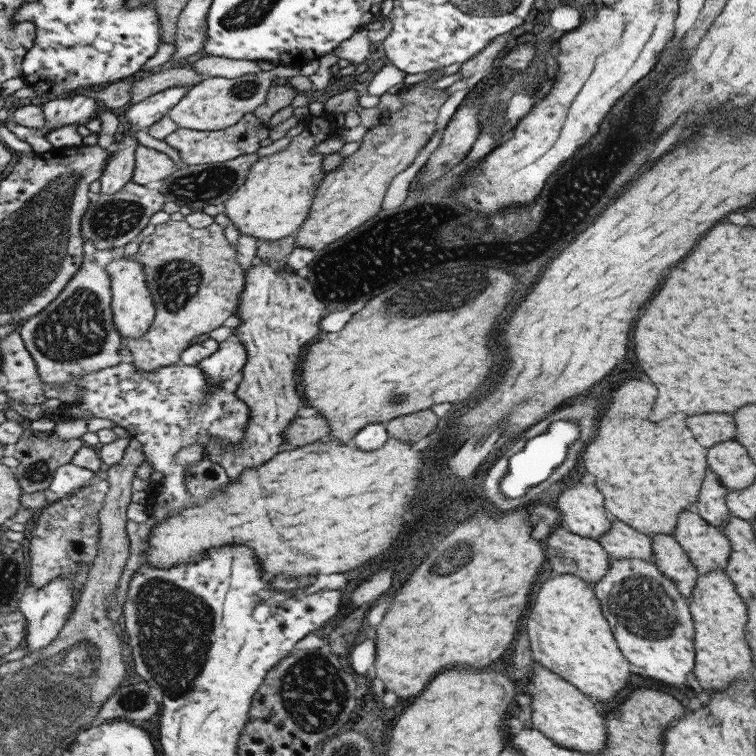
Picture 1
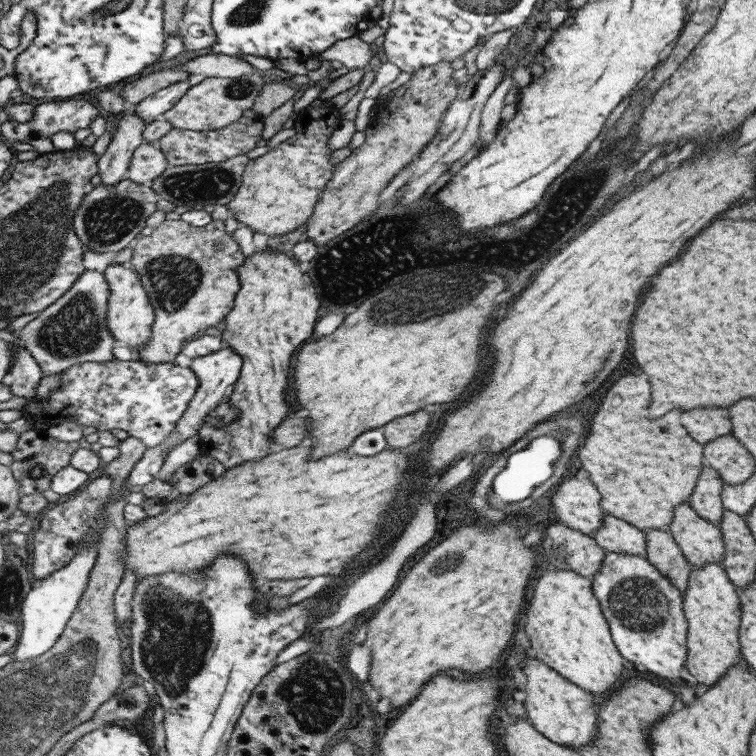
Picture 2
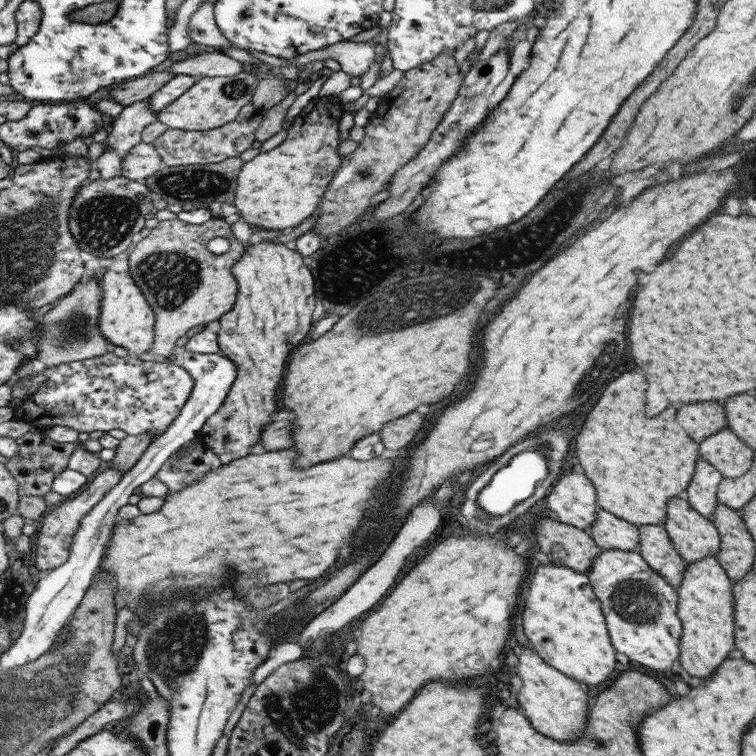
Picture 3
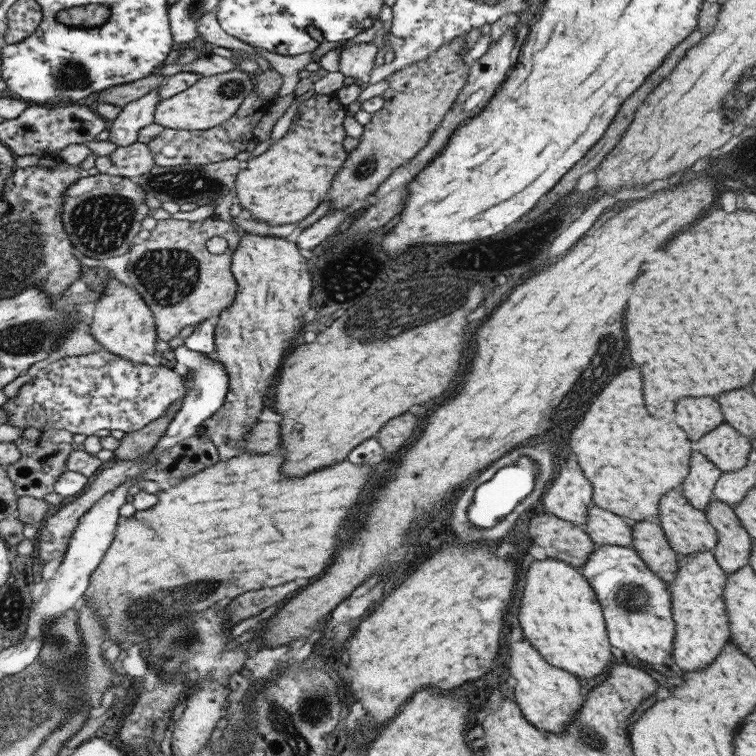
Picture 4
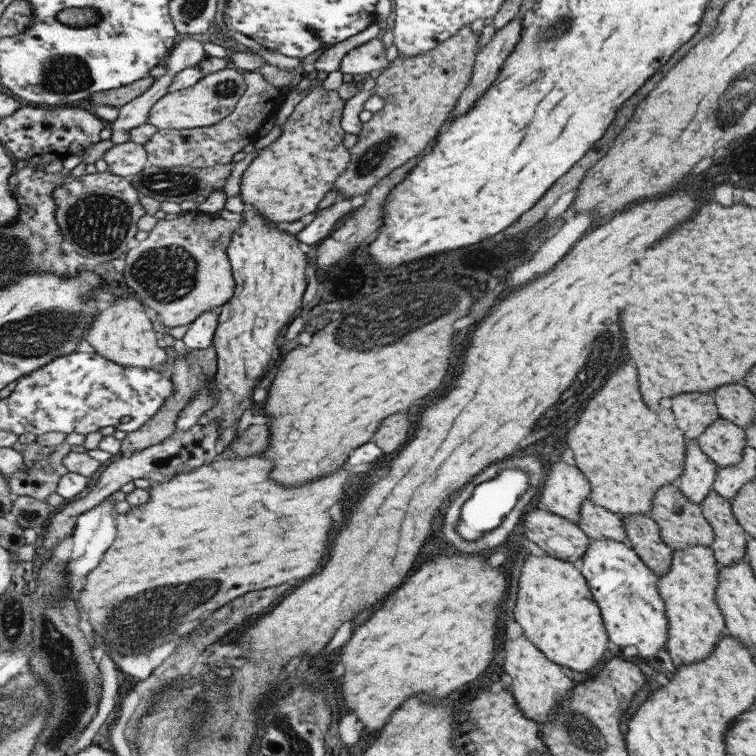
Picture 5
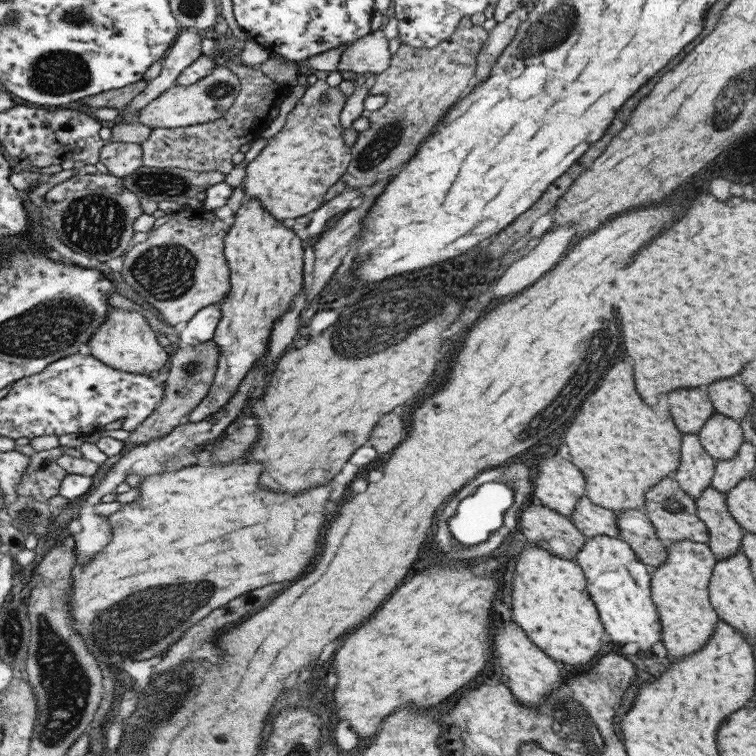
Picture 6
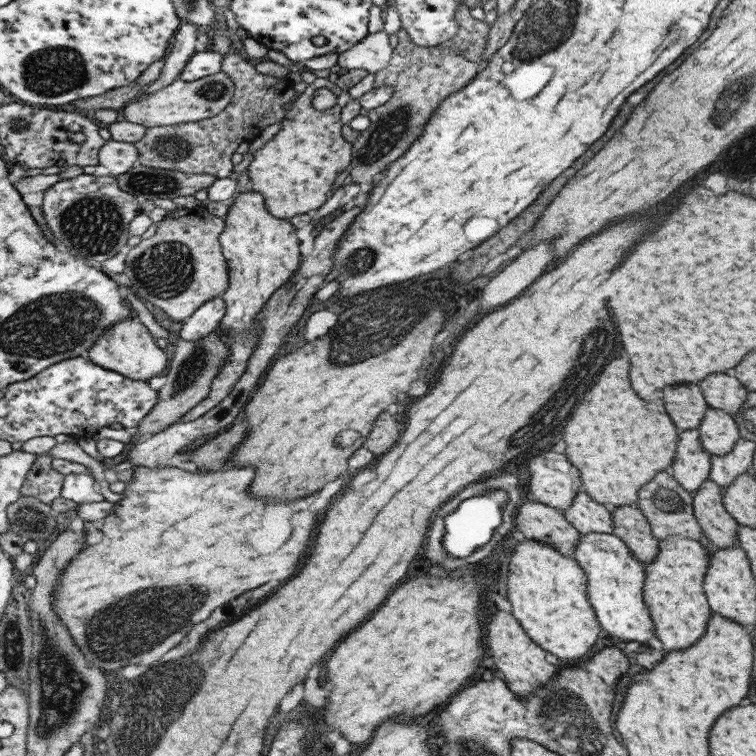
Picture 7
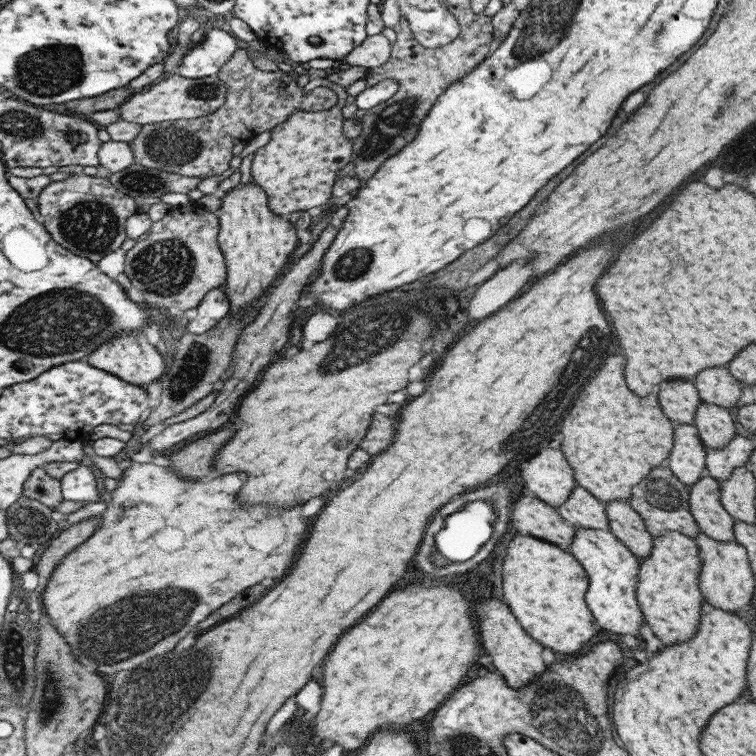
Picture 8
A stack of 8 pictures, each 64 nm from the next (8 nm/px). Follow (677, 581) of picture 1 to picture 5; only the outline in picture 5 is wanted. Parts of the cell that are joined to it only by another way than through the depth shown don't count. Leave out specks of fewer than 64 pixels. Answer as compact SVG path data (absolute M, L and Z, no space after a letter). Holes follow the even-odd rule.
M643 514L621 516L625 527L625 538L643 564L658 576L669 572L672 548L669 548L659 535L659 526Z

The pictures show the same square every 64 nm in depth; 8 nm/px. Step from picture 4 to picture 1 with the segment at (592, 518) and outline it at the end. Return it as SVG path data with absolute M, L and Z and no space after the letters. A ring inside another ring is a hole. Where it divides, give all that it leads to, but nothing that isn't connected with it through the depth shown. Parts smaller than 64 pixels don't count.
M611 518L609 532L597 538L597 542L612 560L629 560L637 558L643 562L653 563L651 538L633 530L623 521Z

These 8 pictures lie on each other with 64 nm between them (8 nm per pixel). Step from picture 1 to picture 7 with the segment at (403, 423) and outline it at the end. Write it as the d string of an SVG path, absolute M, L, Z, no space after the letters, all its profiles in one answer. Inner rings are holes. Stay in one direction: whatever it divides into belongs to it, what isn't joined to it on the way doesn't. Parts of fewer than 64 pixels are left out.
M387 412L378 414L362 447L371 450L373 454L383 454L393 446L393 442L401 436L401 432L403 432L403 426L391 414Z

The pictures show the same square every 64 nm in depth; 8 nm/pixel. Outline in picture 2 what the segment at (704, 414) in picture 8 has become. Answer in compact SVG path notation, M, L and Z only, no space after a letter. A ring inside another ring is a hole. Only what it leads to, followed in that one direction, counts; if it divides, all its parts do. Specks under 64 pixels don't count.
M732 434L719 436L702 446L704 464L713 468L724 484L735 486L751 476L755 460Z

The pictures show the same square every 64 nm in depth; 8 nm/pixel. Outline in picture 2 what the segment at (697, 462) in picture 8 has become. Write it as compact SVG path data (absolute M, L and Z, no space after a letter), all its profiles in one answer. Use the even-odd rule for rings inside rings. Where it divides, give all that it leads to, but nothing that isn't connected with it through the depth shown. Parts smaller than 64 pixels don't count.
M703 464L701 472L697 476L695 488L687 500L691 508L703 520L708 520L714 525L718 525L721 520L724 508L721 504L721 486L723 482L719 478L719 474L713 468Z

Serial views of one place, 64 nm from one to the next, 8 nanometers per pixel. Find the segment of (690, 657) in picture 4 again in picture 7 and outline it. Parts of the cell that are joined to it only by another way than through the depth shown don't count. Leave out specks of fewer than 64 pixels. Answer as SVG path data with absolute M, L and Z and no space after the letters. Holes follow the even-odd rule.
M665 536L659 540L657 558L651 564L643 564L643 601L653 621L654 635L661 640L665 650L685 650L705 632L710 610L703 593L707 564L709 551L701 541L683 536Z

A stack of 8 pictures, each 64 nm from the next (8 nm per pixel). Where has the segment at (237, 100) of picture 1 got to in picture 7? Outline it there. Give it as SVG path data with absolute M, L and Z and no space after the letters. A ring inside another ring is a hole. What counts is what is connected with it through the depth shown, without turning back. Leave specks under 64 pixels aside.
M221 70L193 82L183 82L181 78L175 78L171 84L167 84L165 88L153 94L138 95L123 106L122 114L125 121L143 125L146 128L181 124L181 122L197 122L197 120L205 120L219 114L231 100L233 90L235 90L233 79L229 79Z

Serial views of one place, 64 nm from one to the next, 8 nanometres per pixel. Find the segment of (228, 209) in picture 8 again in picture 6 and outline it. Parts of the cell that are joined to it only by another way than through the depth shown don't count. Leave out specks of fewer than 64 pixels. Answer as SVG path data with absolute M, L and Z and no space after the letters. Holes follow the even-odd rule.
M245 198L234 212L234 219L223 242L230 290L219 303L221 316L211 338L219 348L217 366L208 393L186 415L189 423L209 417L234 396L243 376L266 356L273 322L287 311L303 286L304 243L289 228L289 223L274 220L255 198Z

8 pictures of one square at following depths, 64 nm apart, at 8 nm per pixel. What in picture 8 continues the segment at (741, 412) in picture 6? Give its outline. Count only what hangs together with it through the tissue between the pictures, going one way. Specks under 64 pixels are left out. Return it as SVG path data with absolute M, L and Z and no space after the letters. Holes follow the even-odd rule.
M707 368L703 372L699 372L693 380L699 397L702 402L707 404L715 404L725 409L729 409L737 398L741 396L742 384L731 378L727 374L727 370L721 368Z

